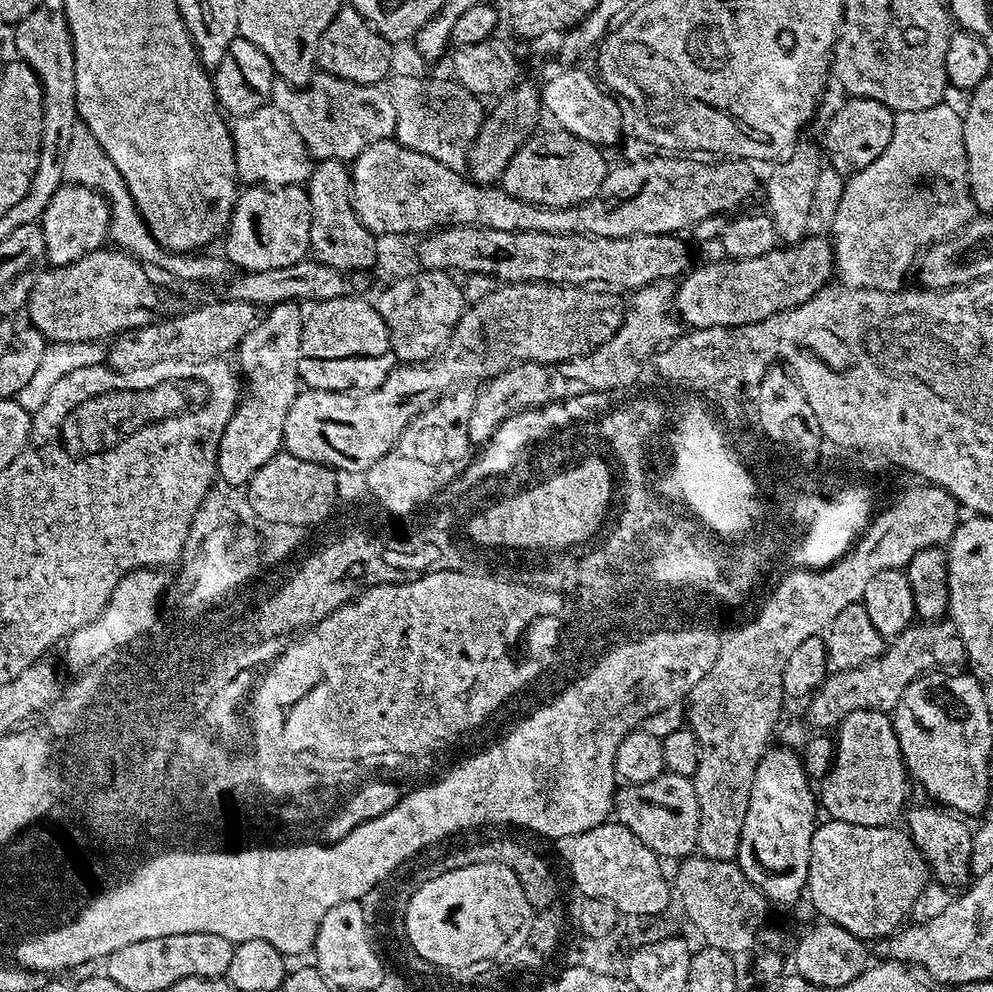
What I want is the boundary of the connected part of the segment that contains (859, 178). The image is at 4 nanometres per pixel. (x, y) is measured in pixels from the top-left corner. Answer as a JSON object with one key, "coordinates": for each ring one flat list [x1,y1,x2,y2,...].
{"coordinates":[[947,103,935,104,930,110,918,110,917,112,898,112,896,113,896,125,894,126,894,138,890,146,878,158,878,162,870,162,866,170,856,172,853,176,847,177,845,193,842,195,842,202,839,203,838,212,830,223,830,236,835,250,835,275,837,281,846,285,848,288,864,288,886,290,887,292,899,291,911,266,915,265,919,254,930,248,940,240,946,240,950,236,955,236,961,228,973,220,977,206,972,200,972,191,968,185,968,159,964,149,964,121,959,111,948,108]]}

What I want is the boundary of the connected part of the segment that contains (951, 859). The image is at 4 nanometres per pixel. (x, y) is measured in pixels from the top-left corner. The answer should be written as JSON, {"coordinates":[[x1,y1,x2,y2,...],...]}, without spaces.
{"coordinates":[[923,803,916,804,913,808,911,805,907,809,906,831,926,858,935,883,945,884,953,890,963,889,972,876,973,825,971,823,968,825,969,817,965,813,948,808,944,804]]}

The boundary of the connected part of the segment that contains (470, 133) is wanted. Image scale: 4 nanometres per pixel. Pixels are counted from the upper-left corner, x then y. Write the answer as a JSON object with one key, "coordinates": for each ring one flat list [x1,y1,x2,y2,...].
{"coordinates":[[395,76,386,84,396,115,394,139,410,150,418,150,418,154,426,154,451,168,463,169,468,163,468,152,474,138,484,125,486,108,480,105,483,104,481,97,470,94,470,90,452,78,419,80,416,76]]}

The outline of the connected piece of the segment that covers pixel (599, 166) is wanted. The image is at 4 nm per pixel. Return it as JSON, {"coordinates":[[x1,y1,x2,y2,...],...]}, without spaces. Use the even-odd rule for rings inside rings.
{"coordinates":[[563,130,551,131,544,132,541,136,539,134,529,136,516,151,514,158,510,158,502,177,502,187,506,190,506,194,522,202,536,204,539,208,565,208,594,198,594,194,598,194,602,182,608,176,610,161,600,153,603,151,597,145]]}

